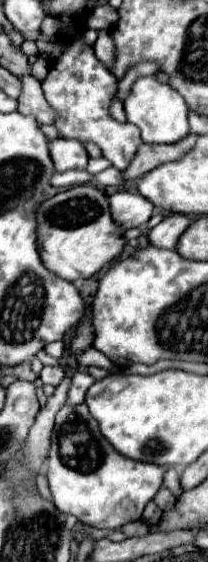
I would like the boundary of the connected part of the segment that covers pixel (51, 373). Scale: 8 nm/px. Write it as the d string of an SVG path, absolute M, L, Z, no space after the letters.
M60 365L56 367L44 367L42 373L40 373L40 379L44 381L44 385L58 385L62 381L62 375L64 375L64 369Z

